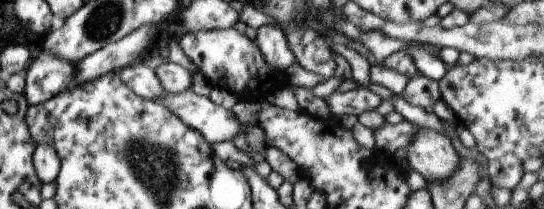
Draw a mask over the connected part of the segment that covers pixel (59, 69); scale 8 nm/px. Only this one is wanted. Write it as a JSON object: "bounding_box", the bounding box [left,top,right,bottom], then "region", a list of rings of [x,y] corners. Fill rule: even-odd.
{"bounding_box":[23,50,77,105],"region":[[[42,50],[23,73],[25,77],[23,93],[29,105],[43,104],[70,88],[75,80],[75,66],[77,62],[71,64],[69,60],[53,56],[53,52]]]}

